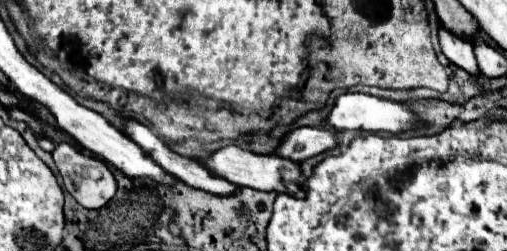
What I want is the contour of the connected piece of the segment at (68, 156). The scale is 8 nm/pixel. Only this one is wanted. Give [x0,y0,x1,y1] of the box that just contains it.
[53,142,117,208]

